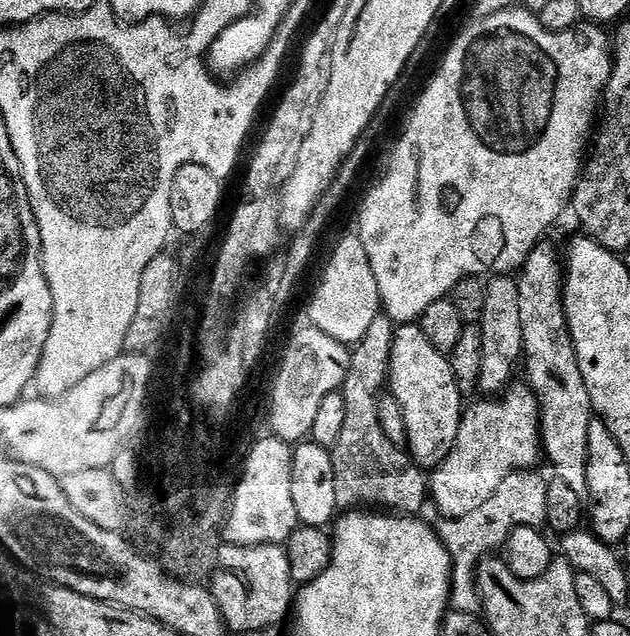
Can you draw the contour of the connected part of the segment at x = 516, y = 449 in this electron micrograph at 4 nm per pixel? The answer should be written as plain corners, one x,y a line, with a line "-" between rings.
513,383
500,395
492,399
481,399
473,406
468,406
467,419
462,420
459,427
459,435
451,447
451,451
442,459
440,465
436,466
431,473
431,501
441,508
442,518
456,518
467,515
477,507
482,507
487,499
495,493
499,483
503,482
505,476
511,475
517,470
532,470
536,461
543,457
541,440
541,423
537,407
537,397
533,394
528,384

